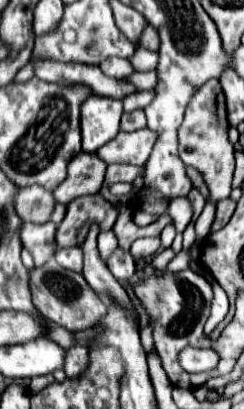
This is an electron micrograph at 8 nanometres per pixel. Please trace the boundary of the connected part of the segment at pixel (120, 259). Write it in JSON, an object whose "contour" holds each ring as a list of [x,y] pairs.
{"contour":[[[116,247],[112,251],[112,255],[106,259],[106,265],[118,281],[128,281],[134,275],[134,257],[122,247]]]}

